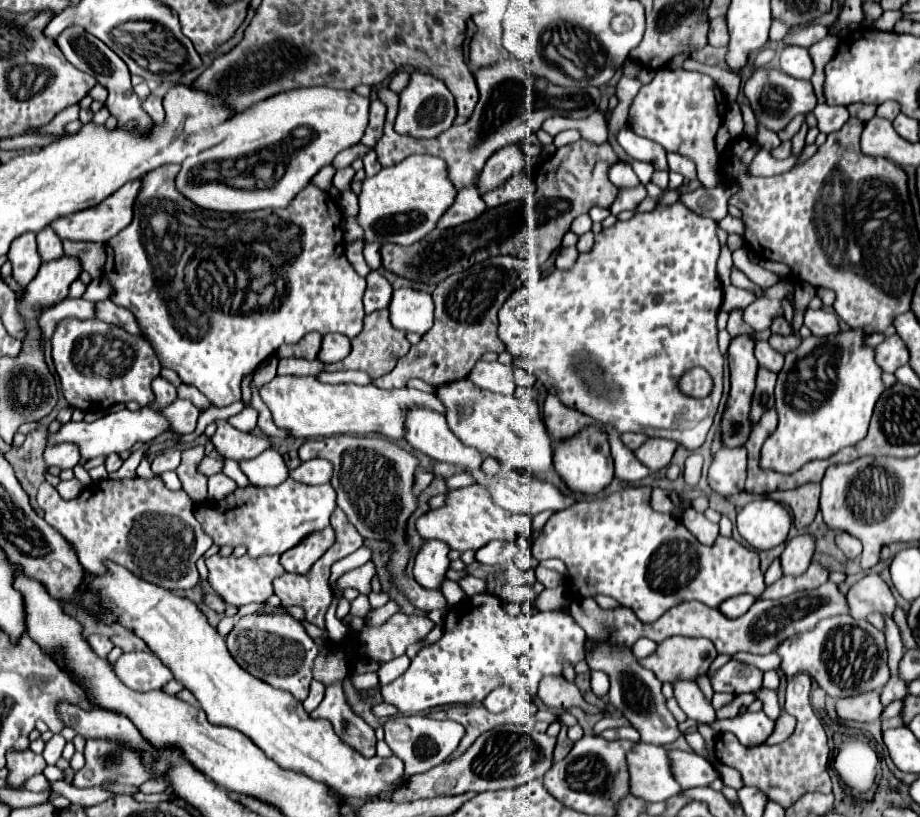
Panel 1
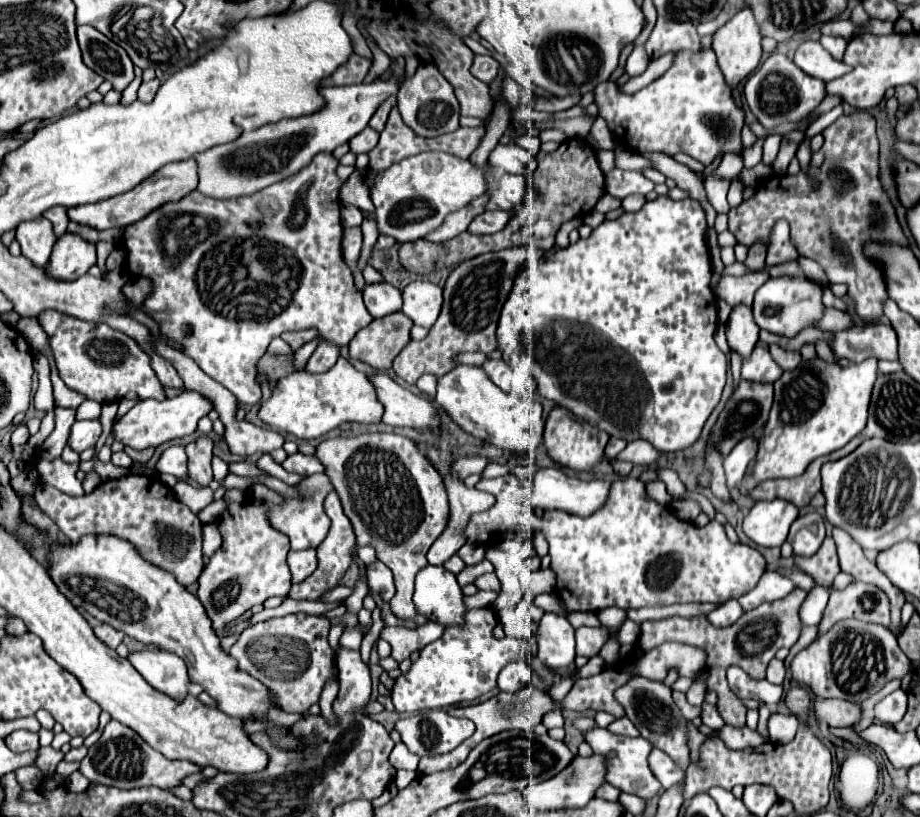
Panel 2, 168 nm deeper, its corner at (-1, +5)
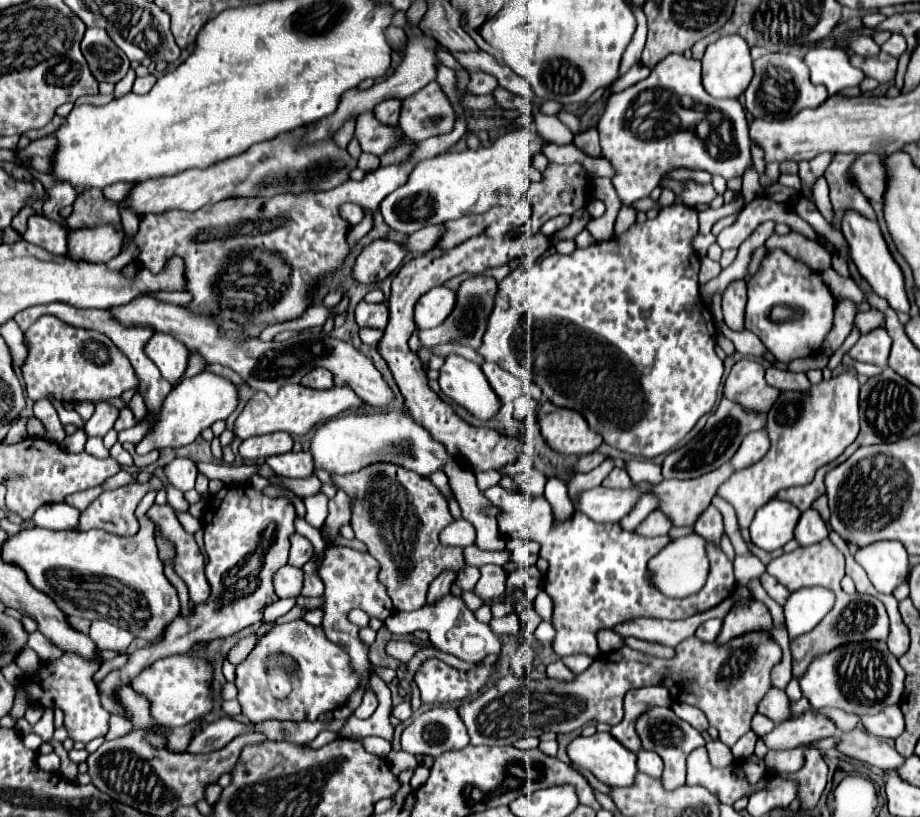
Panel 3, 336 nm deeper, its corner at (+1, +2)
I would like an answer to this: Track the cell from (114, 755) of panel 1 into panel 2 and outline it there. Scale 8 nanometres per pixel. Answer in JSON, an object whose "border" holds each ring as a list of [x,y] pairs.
{"border":[[[111,720],[105,726],[105,732],[97,744],[89,748],[89,754],[81,762],[81,772],[85,778],[97,784],[105,786],[115,786],[123,790],[131,788],[145,788],[145,786],[157,786],[161,790],[171,790],[175,786],[183,784],[183,778],[189,774],[201,772],[201,766],[191,764],[191,762],[181,762],[181,760],[169,760],[155,748],[151,748],[135,730],[129,726]]]}

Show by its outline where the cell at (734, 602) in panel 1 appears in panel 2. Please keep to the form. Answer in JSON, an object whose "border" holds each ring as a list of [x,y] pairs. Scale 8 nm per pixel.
{"border":[[[729,600],[725,604],[721,604],[717,610],[713,610],[709,614],[709,622],[715,626],[715,628],[725,628],[725,626],[731,626],[733,622],[737,622],[737,618],[741,616],[741,606],[737,600]]]}

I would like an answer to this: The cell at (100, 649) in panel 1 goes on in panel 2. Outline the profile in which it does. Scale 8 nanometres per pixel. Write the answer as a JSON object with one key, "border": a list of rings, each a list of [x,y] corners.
{"border":[[[99,624],[99,626],[93,628],[93,632],[95,632],[95,636],[97,636],[101,642],[105,642],[109,648],[117,648],[117,646],[123,642],[123,638],[125,638],[125,632],[115,630],[115,628],[109,626],[109,624]]]}

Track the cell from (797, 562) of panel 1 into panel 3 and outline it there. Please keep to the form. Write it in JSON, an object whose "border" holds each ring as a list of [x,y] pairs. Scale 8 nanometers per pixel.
{"border":[[[807,509],[797,527],[795,527],[795,539],[799,541],[801,547],[809,547],[809,545],[815,545],[819,541],[823,541],[830,531],[825,525],[825,521],[821,519],[821,515],[815,511],[815,509]]]}

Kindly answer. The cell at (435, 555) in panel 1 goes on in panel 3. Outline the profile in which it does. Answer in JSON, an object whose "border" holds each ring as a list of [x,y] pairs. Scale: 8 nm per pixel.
{"border":[[[447,593],[447,597],[443,597],[443,601],[437,601],[435,605],[423,605],[421,609],[415,609],[411,613],[393,613],[393,615],[389,615],[385,619],[385,627],[395,635],[407,635],[407,633],[413,633],[417,629],[423,629],[423,631],[429,633],[429,641],[437,649],[441,649],[445,653],[451,653],[451,655],[455,655],[463,661],[469,661],[469,663],[483,661],[491,653],[501,651],[501,643],[493,635],[491,627],[477,621],[473,611],[469,611],[467,605],[463,603],[463,599],[455,597],[451,593]]]}

